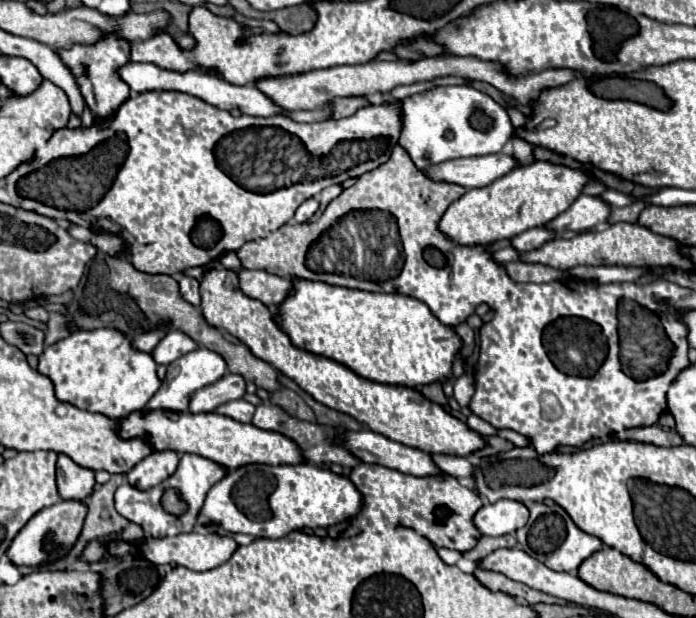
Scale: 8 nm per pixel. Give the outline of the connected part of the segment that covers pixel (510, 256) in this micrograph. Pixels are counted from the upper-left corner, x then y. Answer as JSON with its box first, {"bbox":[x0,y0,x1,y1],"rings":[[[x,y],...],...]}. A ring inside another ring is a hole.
{"bbox":[493,246,520,263],"rings":[[[508,246],[493,253],[493,258],[498,263],[508,263],[517,261],[520,254],[513,247]]]}

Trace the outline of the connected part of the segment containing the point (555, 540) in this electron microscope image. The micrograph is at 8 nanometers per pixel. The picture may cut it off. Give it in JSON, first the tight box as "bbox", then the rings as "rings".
{"bbox":[516,502,602,574],"rings":[[[540,502],[532,504],[530,506],[530,520],[524,528],[516,530],[516,538],[522,544],[526,554],[540,560],[550,570],[568,572],[568,574],[576,574],[578,566],[588,556],[592,556],[594,552],[598,552],[602,548],[602,540],[582,532],[558,504],[554,504],[554,506],[544,506]]]}

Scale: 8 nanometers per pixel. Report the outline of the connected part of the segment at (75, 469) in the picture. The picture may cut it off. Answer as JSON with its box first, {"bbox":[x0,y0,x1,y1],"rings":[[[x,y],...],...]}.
{"bbox":[56,454,94,500],"rings":[[[58,454],[58,470],[56,470],[56,480],[58,480],[58,492],[64,500],[74,498],[82,500],[92,492],[94,486],[94,470],[78,466],[70,456]]]}

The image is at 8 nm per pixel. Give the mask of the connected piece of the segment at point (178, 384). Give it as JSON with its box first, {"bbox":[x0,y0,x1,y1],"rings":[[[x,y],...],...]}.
{"bbox":[146,348,226,412],"rings":[[[198,348],[194,352],[188,352],[184,356],[180,356],[172,366],[168,366],[168,376],[162,382],[160,390],[148,400],[146,410],[174,410],[174,412],[186,412],[188,410],[188,400],[190,396],[208,386],[214,384],[216,380],[220,380],[226,374],[226,362],[222,356],[218,356],[216,352],[210,352],[208,348]]]}

